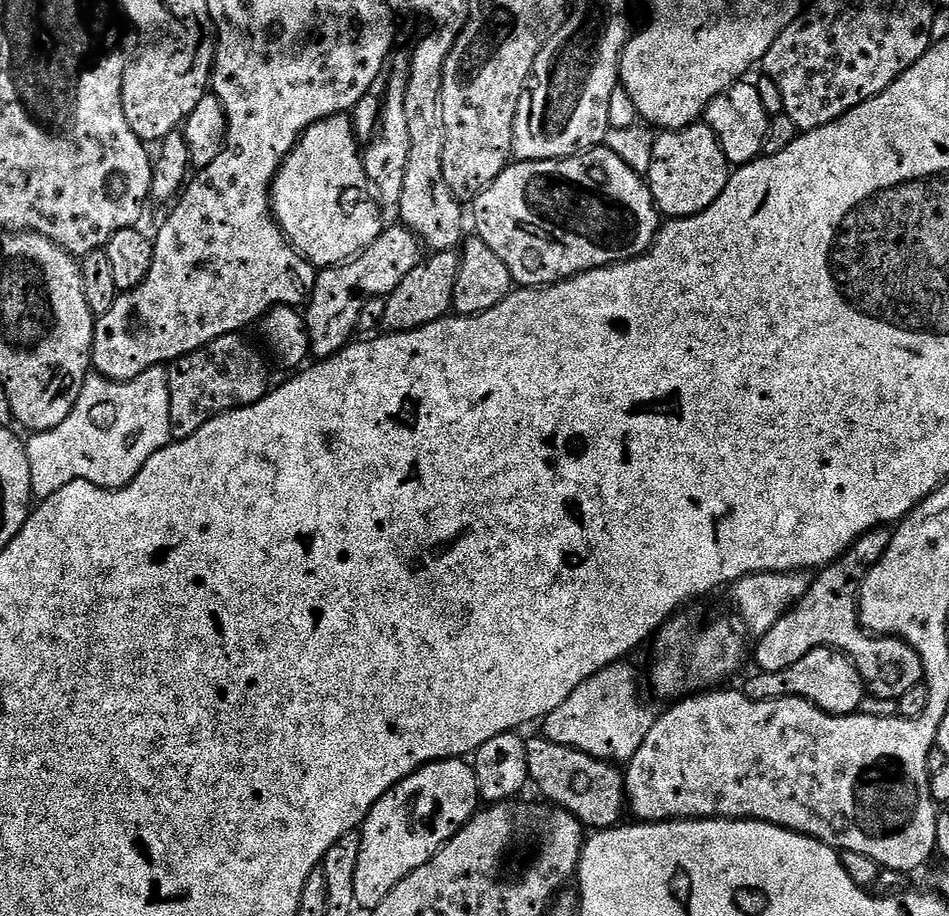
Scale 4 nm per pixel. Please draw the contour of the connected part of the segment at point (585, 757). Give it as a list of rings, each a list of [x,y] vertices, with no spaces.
[[[536,734],[533,740],[527,741],[528,745],[528,774],[531,783],[548,800],[553,800],[553,805],[559,806],[563,811],[574,814],[580,819],[581,824],[588,830],[603,830],[615,828],[625,819],[628,791],[624,785],[623,771],[616,768],[615,763],[599,760],[582,750],[574,750],[570,746],[562,746],[558,742],[550,742],[542,734]]]

